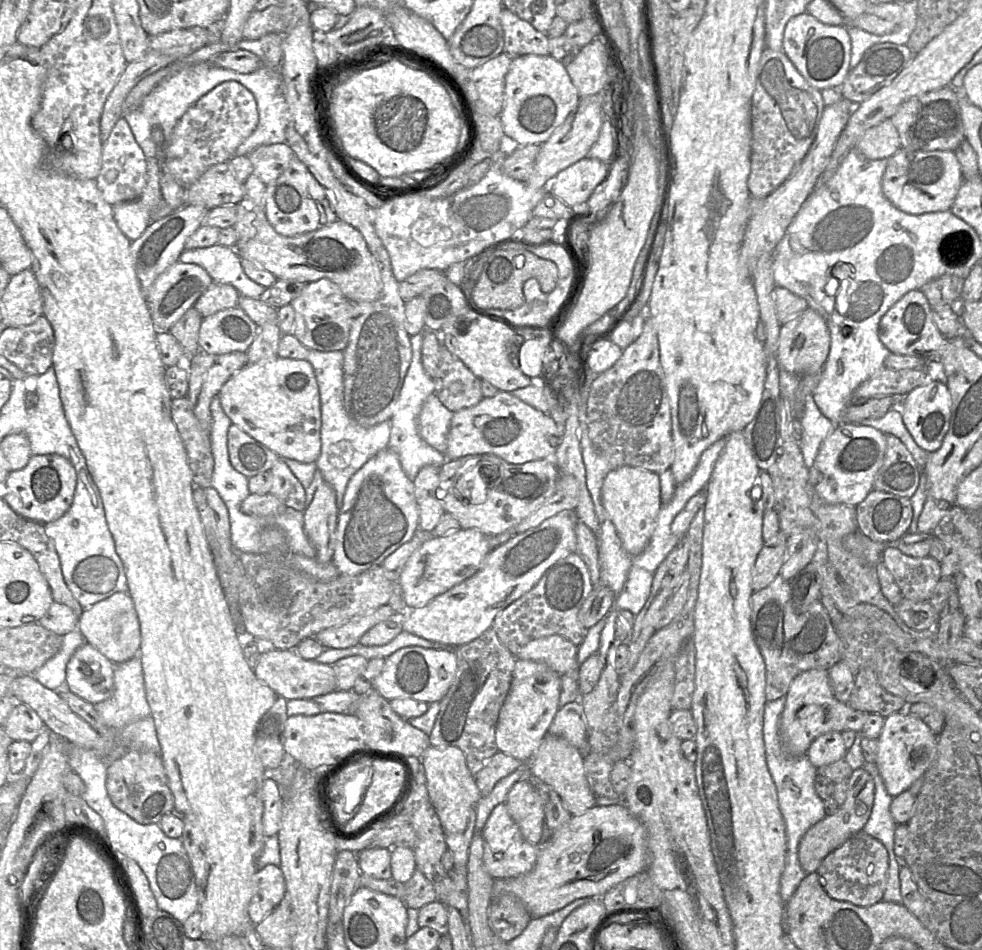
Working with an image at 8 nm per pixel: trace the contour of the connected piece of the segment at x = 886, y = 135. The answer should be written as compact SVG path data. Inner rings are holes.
M887 119L869 128L857 141L854 149L870 160L889 159L901 149L897 129Z

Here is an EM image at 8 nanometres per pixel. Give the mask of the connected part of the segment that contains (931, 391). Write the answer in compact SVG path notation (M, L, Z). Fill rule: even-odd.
M929 379L925 384L914 388L897 404L902 419L915 443L927 453L938 450L948 431L952 398L946 384Z

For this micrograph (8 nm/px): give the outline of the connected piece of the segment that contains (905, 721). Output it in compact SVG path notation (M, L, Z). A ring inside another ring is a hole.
M906 707L885 718L877 741L875 764L888 794L895 797L907 790L928 770L935 757L938 736L920 718L909 714Z

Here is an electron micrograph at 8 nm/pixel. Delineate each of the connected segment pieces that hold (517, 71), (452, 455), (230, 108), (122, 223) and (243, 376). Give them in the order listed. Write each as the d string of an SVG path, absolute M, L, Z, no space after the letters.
M524 55L512 60L505 77L505 100L499 115L508 143L541 145L566 120L580 95L563 64L551 55Z
M499 391L491 398L482 398L475 406L453 413L444 454L447 460L455 460L467 455L494 454L511 464L524 464L529 461L552 458L562 442L564 431L557 428L555 421L543 412L524 403L512 394Z
M227 81L202 96L176 124L165 148L164 169L184 187L195 182L209 167L228 162L259 122L254 95L242 84Z
M139 200L118 203L112 206L118 228L130 240L141 236L151 222L151 212Z
M275 357L246 364L221 387L218 397L225 414L242 431L266 446L279 458L301 463L316 462L321 452L321 404L313 367L307 360Z

